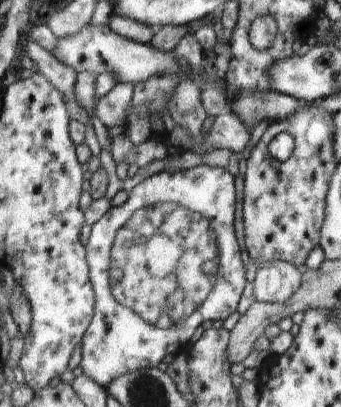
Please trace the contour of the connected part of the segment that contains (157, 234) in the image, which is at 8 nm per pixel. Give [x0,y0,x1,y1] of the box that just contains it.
[80,164,248,390]

